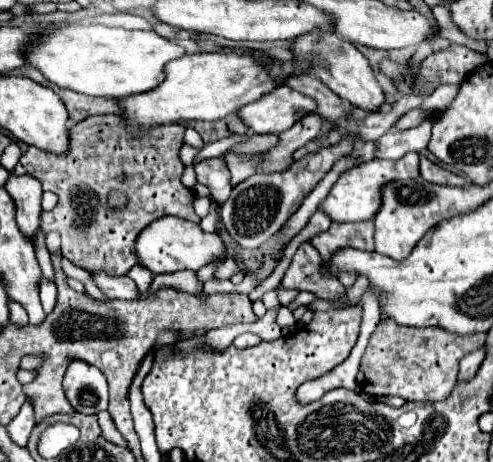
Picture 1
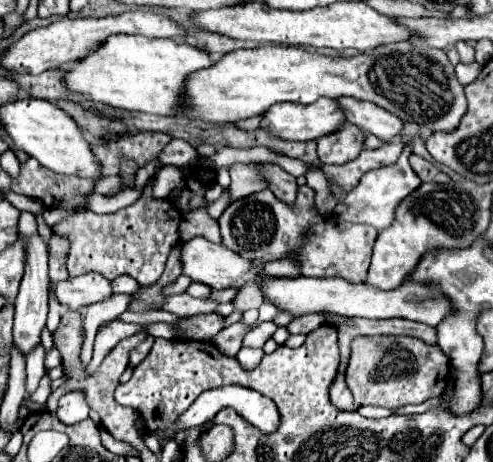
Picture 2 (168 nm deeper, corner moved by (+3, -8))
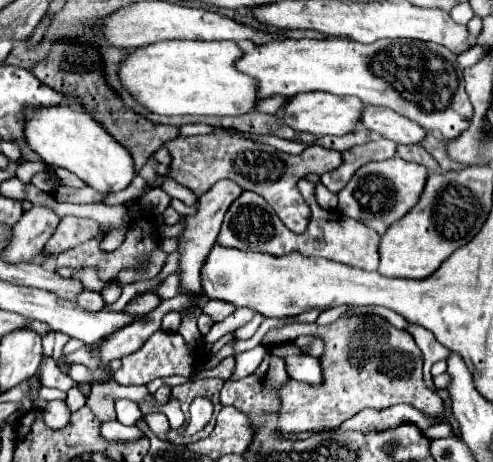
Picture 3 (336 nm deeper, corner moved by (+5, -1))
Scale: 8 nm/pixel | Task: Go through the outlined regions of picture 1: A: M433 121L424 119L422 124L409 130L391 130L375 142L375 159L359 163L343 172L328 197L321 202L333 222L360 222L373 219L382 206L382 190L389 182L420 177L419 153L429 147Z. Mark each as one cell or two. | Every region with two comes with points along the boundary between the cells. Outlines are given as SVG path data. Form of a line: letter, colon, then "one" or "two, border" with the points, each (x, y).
A: two, border (418, 153), (416, 151), (407, 151), (397, 159), (375, 159)

